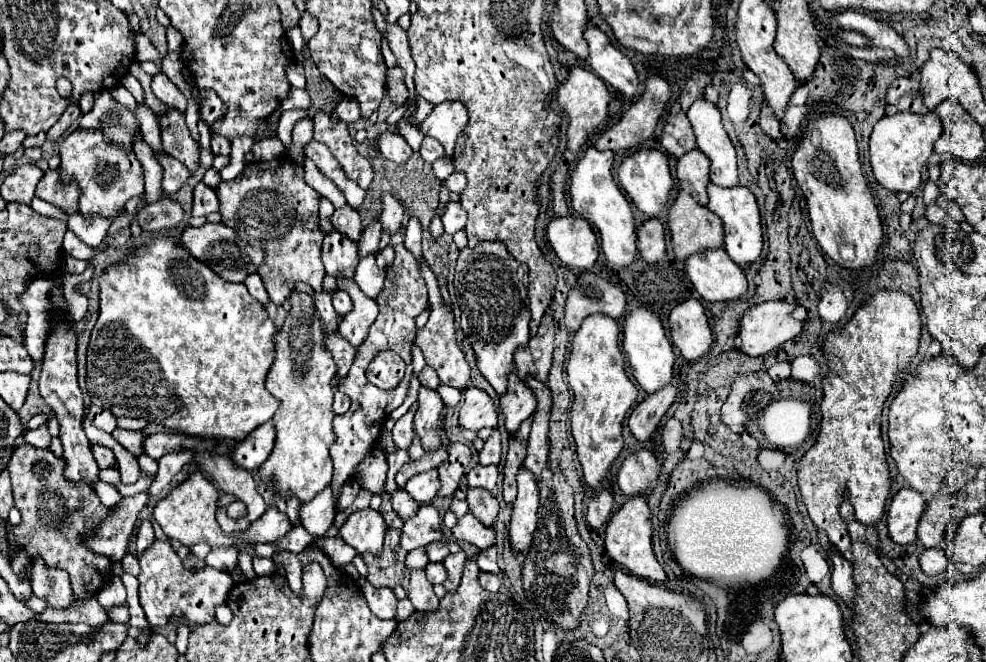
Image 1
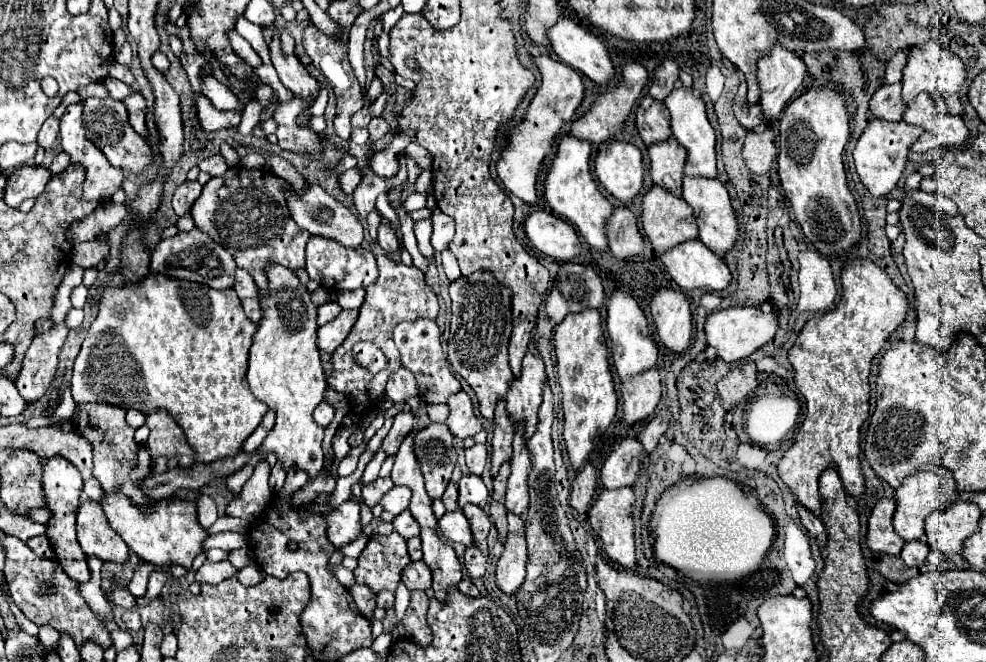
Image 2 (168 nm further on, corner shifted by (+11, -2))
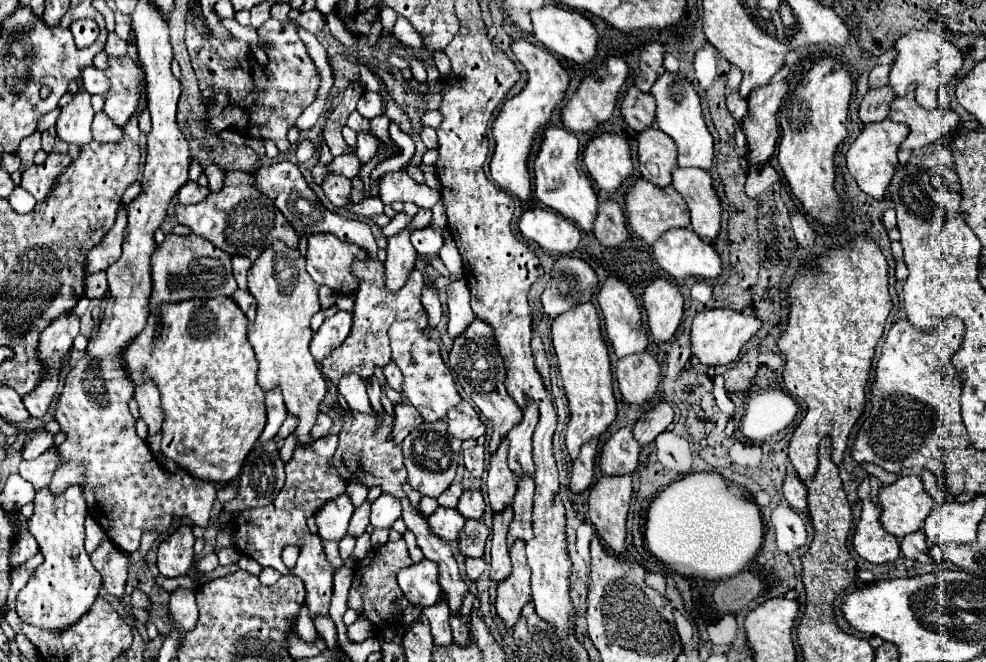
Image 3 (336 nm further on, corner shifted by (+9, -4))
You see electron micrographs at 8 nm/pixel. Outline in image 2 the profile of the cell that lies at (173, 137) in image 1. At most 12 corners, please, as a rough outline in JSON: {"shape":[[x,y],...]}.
{"shape":[[131,94],[125,102],[133,130],[147,140],[145,98]]}

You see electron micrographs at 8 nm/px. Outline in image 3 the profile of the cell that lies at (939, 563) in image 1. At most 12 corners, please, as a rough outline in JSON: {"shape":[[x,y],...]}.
{"shape":[[921,530],[903,536],[903,556],[915,560],[927,552],[925,534]]}

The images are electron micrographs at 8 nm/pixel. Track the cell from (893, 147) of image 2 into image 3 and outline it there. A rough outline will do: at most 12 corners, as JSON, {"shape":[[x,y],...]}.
{"shape":[[869,124],[845,160],[857,186],[883,200],[907,126]]}

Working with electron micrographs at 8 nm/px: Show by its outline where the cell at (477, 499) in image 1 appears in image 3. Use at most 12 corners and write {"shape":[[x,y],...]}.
{"shape":[[467,520],[459,534],[459,552],[481,558],[489,530]]}

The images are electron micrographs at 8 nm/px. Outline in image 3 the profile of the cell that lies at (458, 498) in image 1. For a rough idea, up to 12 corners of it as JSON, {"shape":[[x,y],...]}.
{"shape":[[463,484],[451,486],[437,498],[443,508],[457,508]]}

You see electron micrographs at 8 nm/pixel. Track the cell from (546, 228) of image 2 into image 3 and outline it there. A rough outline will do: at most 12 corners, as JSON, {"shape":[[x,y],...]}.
{"shape":[[545,208],[527,210],[519,230],[555,256],[581,240],[571,220]]}

